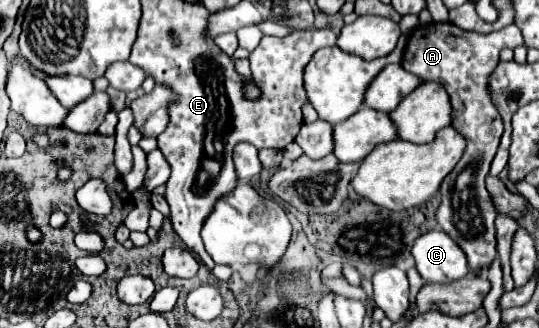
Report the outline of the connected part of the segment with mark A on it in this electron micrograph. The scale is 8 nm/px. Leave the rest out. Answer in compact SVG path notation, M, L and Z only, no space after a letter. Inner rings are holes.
M430 23L430 27L416 27L404 47L402 67L424 81L438 81L446 87L454 117L452 127L466 135L466 151L454 171L442 181L442 203L438 207L438 225L460 245L468 257L468 265L474 275L480 275L496 259L496 231L494 231L494 205L486 191L484 179L490 171L490 163L496 155L502 137L502 119L488 95L488 75L500 61L502 47L522 45L522 33L512 23L492 33L472 33L448 23Z

